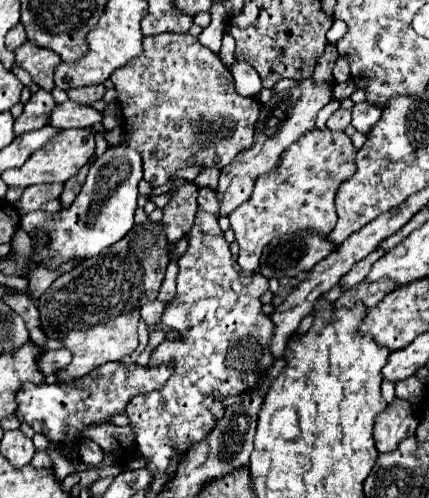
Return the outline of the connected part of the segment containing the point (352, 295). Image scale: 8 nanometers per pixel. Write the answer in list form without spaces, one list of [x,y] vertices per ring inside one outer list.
[[[380,278],[380,282],[360,282],[360,286],[354,286],[352,290],[346,290],[346,294],[336,302],[336,306],[352,308],[356,300],[364,302],[368,308],[374,308],[388,292],[392,292],[396,286],[388,282],[388,278]]]

